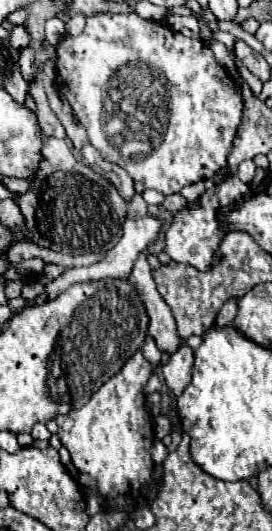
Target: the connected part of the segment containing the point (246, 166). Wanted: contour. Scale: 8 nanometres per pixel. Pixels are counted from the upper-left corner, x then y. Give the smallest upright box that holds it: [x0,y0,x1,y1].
[237,161,255,183]

